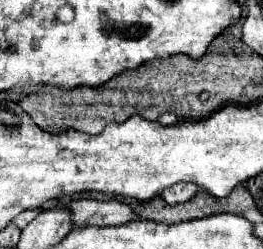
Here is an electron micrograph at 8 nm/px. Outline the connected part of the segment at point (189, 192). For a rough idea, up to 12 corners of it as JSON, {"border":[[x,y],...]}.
{"border":[[173,184],[161,196],[167,204],[193,198],[197,184]]}

